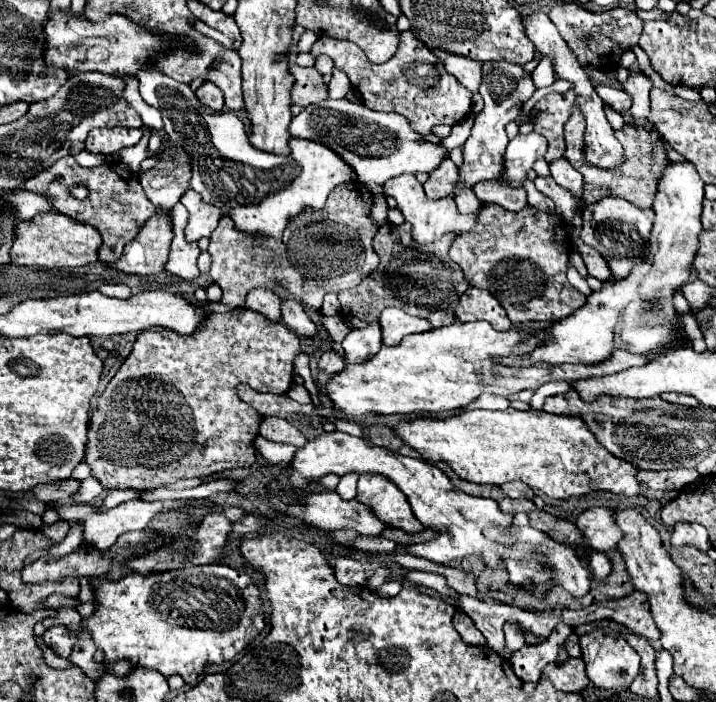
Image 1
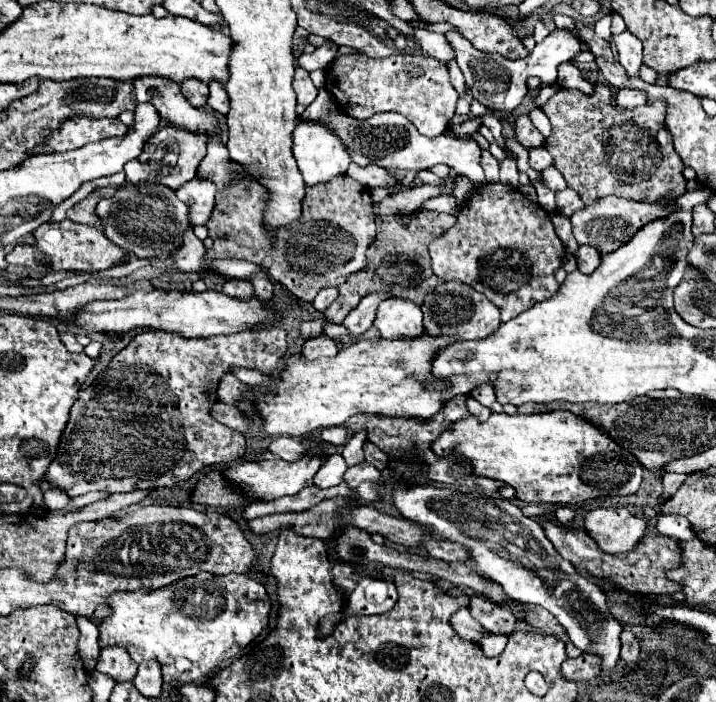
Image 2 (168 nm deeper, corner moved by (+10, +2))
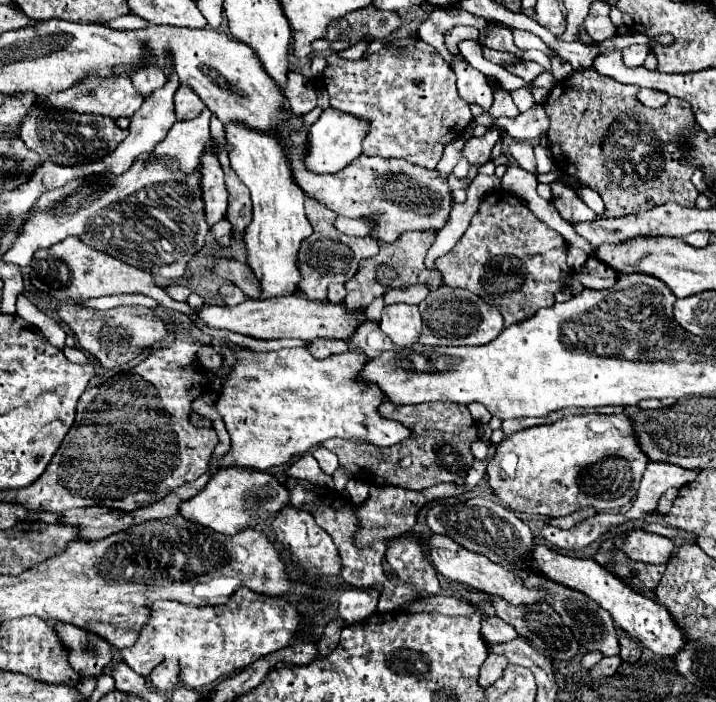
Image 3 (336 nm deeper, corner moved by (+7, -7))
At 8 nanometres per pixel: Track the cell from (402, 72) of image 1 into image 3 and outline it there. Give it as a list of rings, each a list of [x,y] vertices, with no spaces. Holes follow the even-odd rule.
[[[424,41],[420,45],[404,45],[404,53],[390,53],[388,49],[380,49],[368,59],[358,61],[338,59],[336,53],[330,53],[326,61],[328,65],[324,69],[324,85],[330,95],[330,105],[372,125],[364,139],[364,153],[367,156],[402,158],[426,169],[434,169],[442,157],[444,147],[458,139],[464,127],[468,127],[472,121],[470,107],[458,97],[454,71],[444,63],[436,49]]]

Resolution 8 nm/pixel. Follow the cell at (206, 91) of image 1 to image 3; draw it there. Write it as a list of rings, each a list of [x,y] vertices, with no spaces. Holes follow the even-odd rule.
[[[180,87],[174,95],[174,107],[176,107],[176,117],[178,121],[184,119],[194,119],[200,115],[200,111],[206,107],[202,99],[188,87]]]

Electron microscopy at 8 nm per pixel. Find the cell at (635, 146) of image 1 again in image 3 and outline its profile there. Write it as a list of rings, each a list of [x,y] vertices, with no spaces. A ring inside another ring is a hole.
[[[588,69],[576,71],[568,79],[558,81],[544,103],[546,115],[550,119],[550,151],[558,161],[558,169],[576,177],[584,187],[594,189],[602,197],[602,217],[642,213],[668,201],[674,201],[682,207],[694,207],[694,201],[698,197],[698,191],[690,181],[694,169],[680,165],[684,151],[678,145],[680,131],[686,131],[694,125],[692,107],[686,101],[674,97],[668,101],[668,109],[648,109],[642,107],[640,101],[636,101],[636,89],[636,85],[622,85],[618,81],[612,81],[612,77],[604,77],[594,69]]]

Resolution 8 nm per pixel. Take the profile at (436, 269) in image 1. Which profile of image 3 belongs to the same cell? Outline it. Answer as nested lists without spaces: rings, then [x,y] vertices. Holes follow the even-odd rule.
[[[424,229],[424,231],[406,231],[392,243],[380,241],[380,253],[376,257],[360,261],[360,269],[358,269],[356,277],[352,277],[346,283],[346,291],[348,291],[348,295],[344,299],[346,309],[356,311],[360,307],[368,307],[384,291],[400,289],[406,285],[426,285],[430,291],[440,287],[442,285],[442,273],[436,269],[428,269],[424,265],[426,251],[434,243],[436,235],[438,235],[436,229]]]

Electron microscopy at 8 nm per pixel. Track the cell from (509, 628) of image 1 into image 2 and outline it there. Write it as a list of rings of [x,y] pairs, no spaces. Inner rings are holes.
[[[473,596],[469,612],[489,632],[495,632],[495,634],[507,634],[509,632],[511,634],[515,630],[515,622],[517,622],[515,614],[509,608],[493,604],[493,602],[485,600],[485,598]]]

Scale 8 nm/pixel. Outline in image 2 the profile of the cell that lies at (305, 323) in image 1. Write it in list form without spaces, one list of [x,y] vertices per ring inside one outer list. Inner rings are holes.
[[[261,274],[249,276],[249,282],[253,284],[255,294],[257,294],[259,300],[265,300],[265,302],[271,300],[271,296],[273,296],[273,282],[267,276],[261,276]]]

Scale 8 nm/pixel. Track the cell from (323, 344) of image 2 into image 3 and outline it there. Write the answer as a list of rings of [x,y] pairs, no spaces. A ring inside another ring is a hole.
[[[316,339],[316,341],[310,341],[308,351],[316,359],[328,359],[328,357],[332,357],[336,353],[348,351],[348,343],[342,341],[342,339]]]

